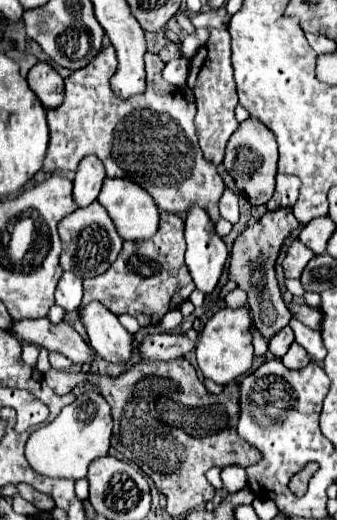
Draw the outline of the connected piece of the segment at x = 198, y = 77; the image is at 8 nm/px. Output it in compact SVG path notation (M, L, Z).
M208 27L208 41L198 49L198 53L190 61L190 75L188 75L188 87L196 97L196 135L202 145L204 159L212 165L220 165L224 157L224 145L232 131L238 127L238 121L234 117L234 109L238 105L236 97L236 85L232 77L232 65L230 65L230 33L220 31L214 27Z

